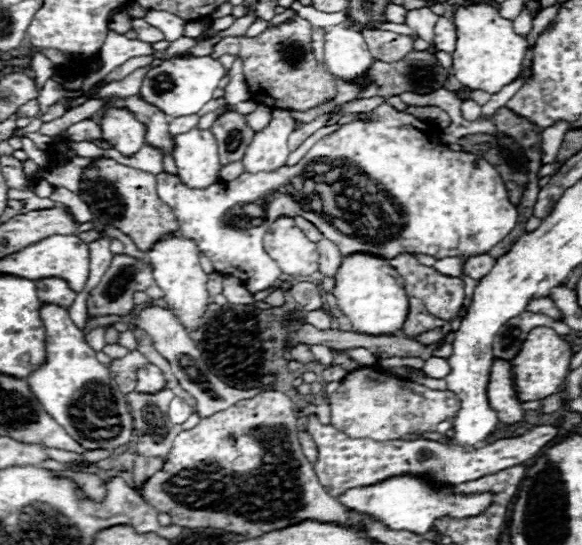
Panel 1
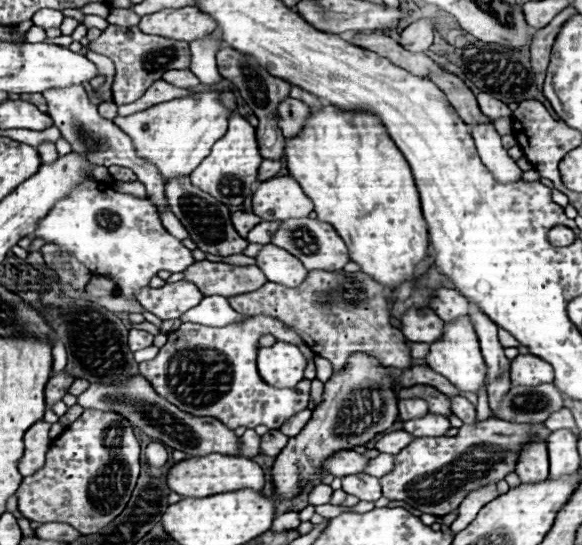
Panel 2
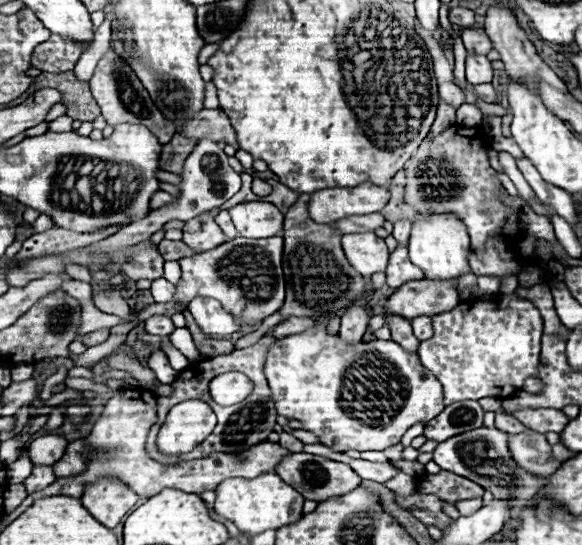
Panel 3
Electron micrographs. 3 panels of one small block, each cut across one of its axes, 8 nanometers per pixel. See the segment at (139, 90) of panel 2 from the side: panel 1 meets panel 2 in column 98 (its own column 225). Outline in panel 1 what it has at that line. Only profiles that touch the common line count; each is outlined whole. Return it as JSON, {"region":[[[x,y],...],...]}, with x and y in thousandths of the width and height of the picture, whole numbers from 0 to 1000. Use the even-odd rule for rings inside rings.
{"region":[[[515,29],[478,48],[464,48],[436,70],[388,66],[368,84],[368,95],[361,103],[375,110],[381,99],[416,106],[419,147],[430,169],[430,183],[443,191],[485,202],[526,206],[533,198],[574,183],[577,176],[574,143],[567,143],[560,121],[540,106],[536,44]]]}

